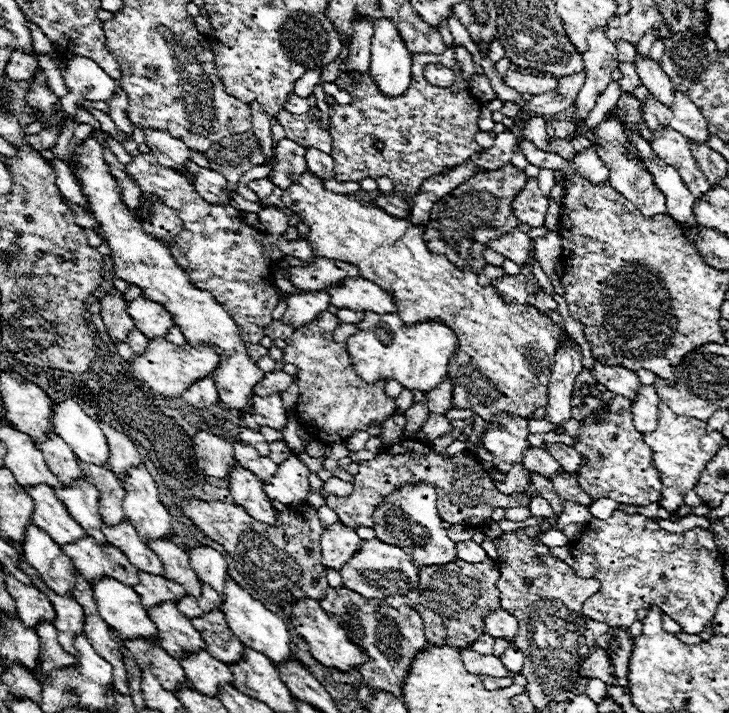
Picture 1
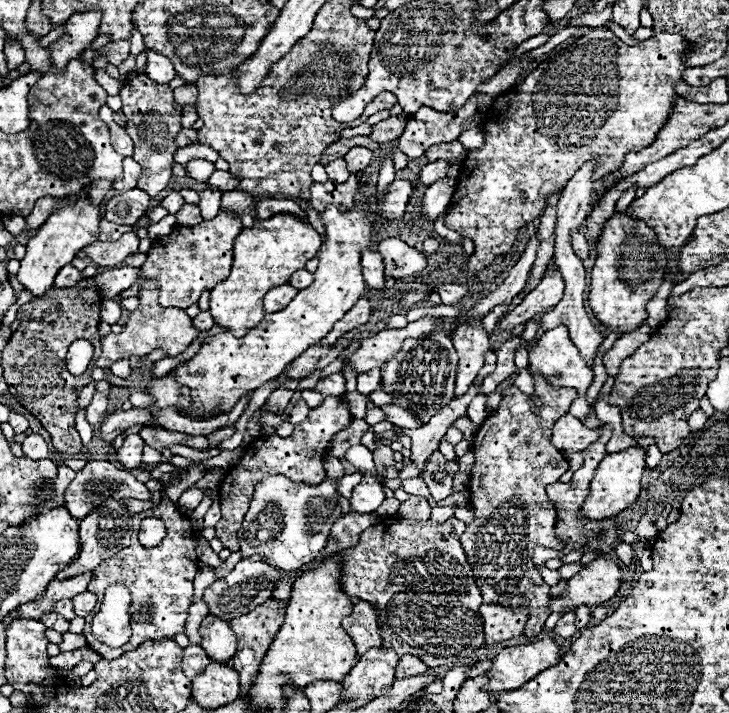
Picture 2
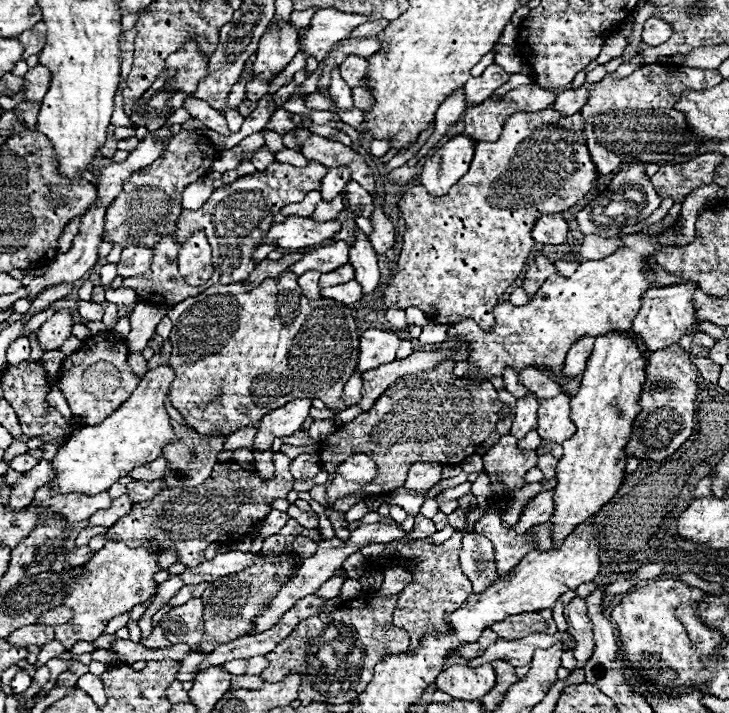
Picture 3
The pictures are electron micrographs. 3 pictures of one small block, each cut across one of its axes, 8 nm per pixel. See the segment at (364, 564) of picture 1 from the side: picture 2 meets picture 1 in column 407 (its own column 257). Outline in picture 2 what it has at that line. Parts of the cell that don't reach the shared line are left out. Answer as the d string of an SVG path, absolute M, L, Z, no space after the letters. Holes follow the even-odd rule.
M252 554L248 558L242 558L230 574L208 586L204 590L204 600L212 614L218 614L222 616L222 620L230 622L232 618L242 616L244 612L250 612L252 608L264 604L264 600L268 600L276 590L276 584L282 580L282 576L282 570L268 564L260 554Z

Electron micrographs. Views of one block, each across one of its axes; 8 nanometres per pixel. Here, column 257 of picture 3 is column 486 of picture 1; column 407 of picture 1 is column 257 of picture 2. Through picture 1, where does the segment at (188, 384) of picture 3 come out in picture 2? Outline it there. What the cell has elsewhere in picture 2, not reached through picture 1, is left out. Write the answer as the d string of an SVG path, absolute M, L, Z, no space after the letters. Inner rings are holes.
M276 214L266 220L256 220L252 228L244 228L234 240L234 260L226 280L218 282L210 292L210 312L214 320L236 336L242 336L252 324L264 318L262 300L268 288L288 282L292 272L306 266L318 254L320 234L294 214Z

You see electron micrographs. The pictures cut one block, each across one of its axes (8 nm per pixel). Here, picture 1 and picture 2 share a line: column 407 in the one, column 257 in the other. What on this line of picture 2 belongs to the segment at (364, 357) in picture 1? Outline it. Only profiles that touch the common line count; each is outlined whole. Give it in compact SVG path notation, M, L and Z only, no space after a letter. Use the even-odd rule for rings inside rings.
M364 198L348 210L338 210L328 204L318 218L326 238L318 252L320 264L314 272L314 282L300 290L284 310L266 314L262 322L250 328L242 338L236 338L232 332L208 336L192 360L176 366L180 384L192 388L192 412L182 414L190 418L210 418L212 412L230 412L248 390L256 390L264 382L276 378L306 348L318 344L332 330L334 322L360 300L366 288L360 268L360 252L370 246L372 236L370 204Z

